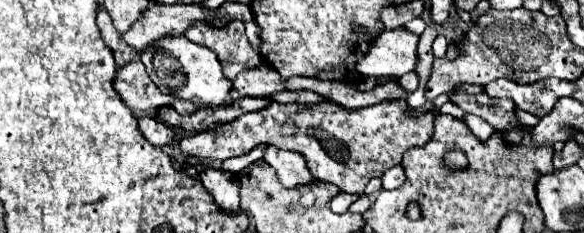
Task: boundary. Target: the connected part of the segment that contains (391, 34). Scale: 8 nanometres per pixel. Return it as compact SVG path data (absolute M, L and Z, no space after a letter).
M405 28L381 32L381 36L369 46L367 54L357 62L357 74L361 76L403 76L413 70L417 62L419 36Z

